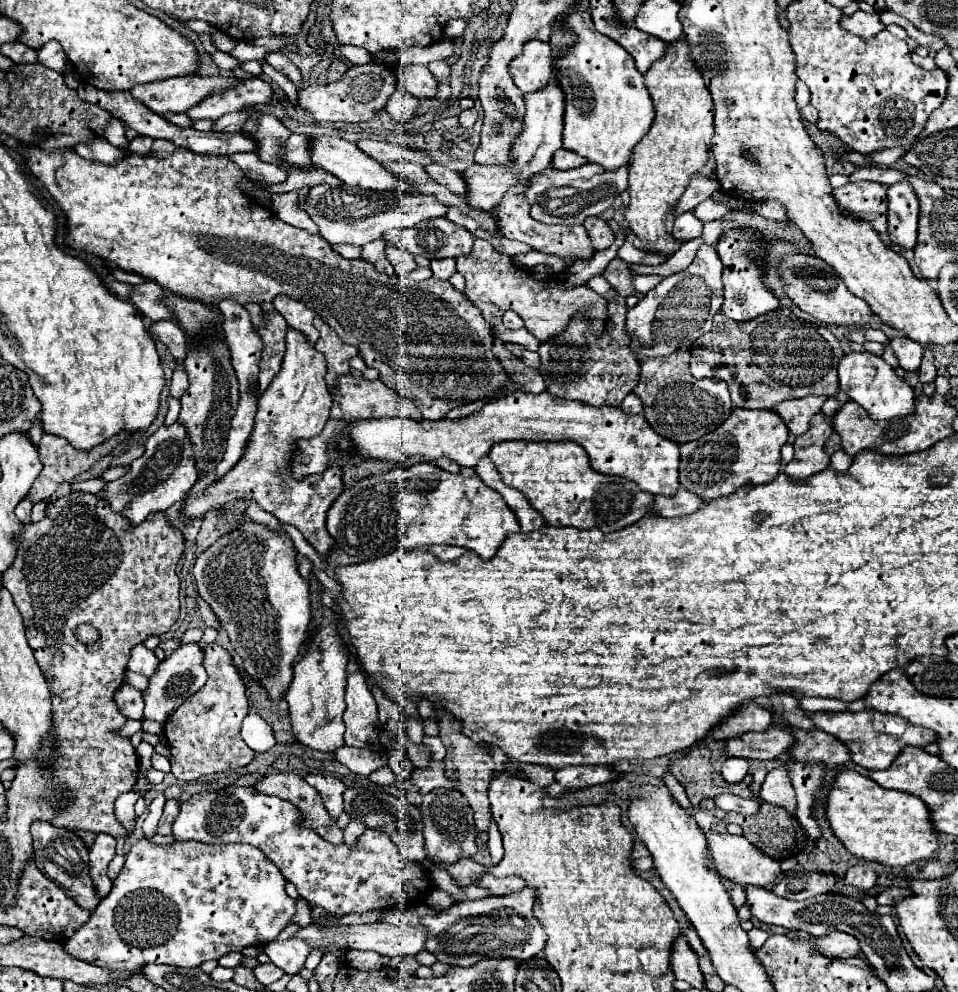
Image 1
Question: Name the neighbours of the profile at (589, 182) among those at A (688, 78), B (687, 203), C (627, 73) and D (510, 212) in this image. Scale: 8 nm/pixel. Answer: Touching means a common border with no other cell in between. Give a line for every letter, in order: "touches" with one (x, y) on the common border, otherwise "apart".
A: touches (628, 176)
B: apart
C: touches (604, 167)
D: touches (542, 221)

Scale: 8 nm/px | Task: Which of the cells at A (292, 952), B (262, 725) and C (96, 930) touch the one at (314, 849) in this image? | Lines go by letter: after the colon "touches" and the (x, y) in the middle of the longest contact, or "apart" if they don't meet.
A: apart
B: apart
C: touches (243, 843)

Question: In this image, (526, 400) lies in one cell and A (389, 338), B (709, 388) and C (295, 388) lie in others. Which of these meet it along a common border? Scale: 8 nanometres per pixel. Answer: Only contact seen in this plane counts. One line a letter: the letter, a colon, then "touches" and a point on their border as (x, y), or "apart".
A: touches (504, 393)
B: touches (657, 432)
C: touches (298, 451)

